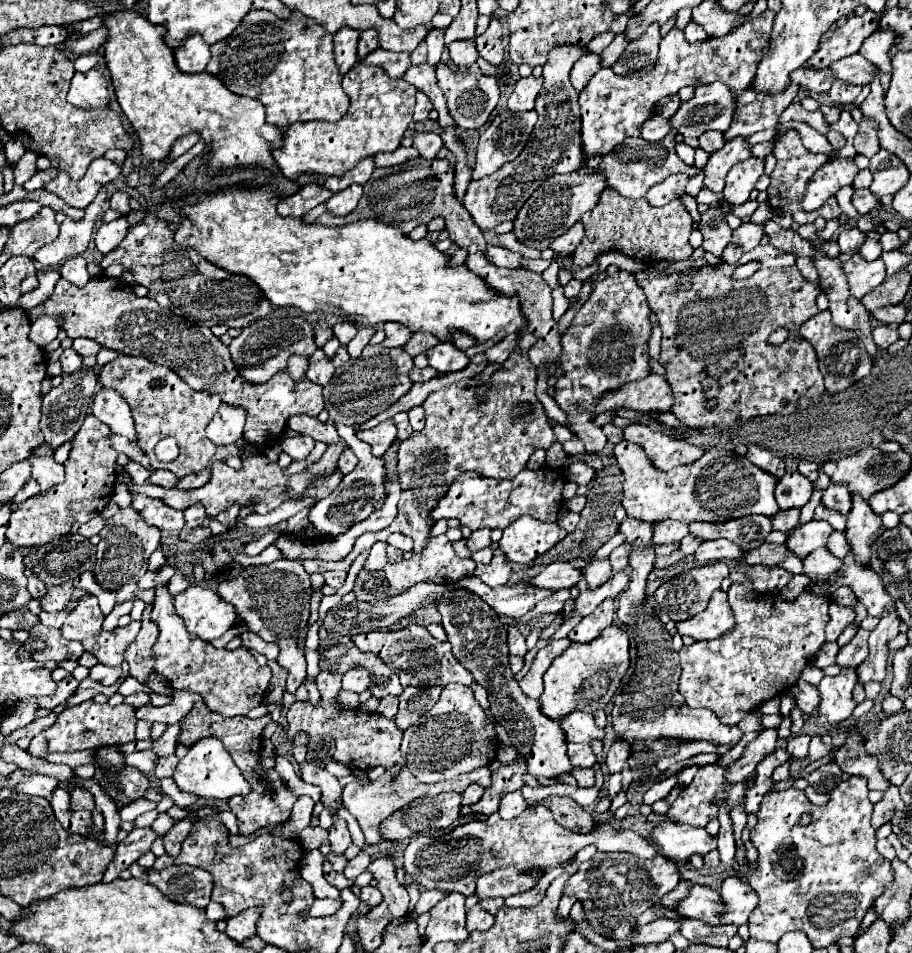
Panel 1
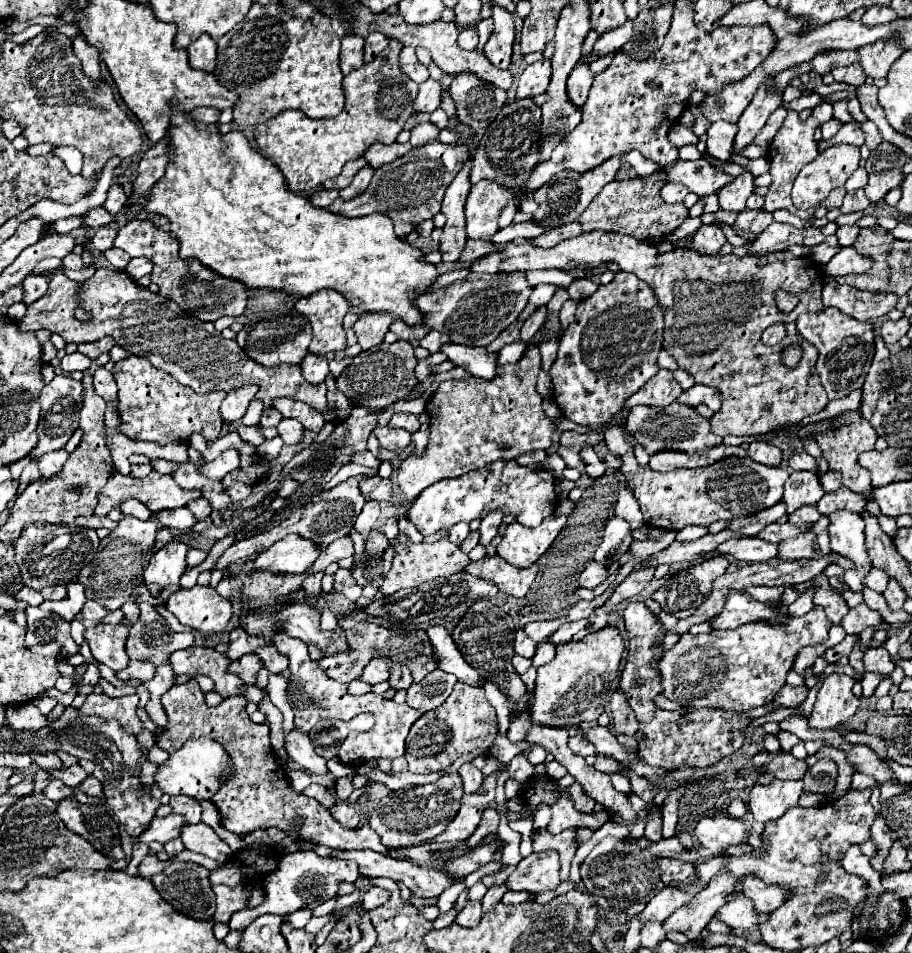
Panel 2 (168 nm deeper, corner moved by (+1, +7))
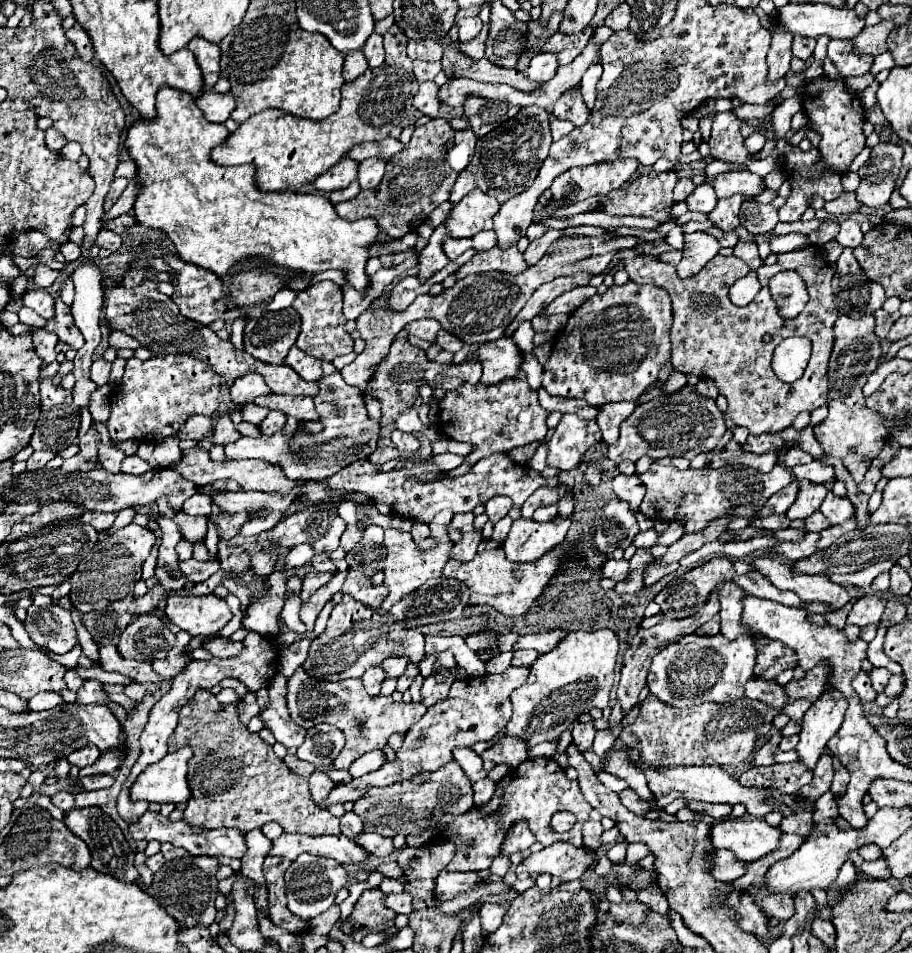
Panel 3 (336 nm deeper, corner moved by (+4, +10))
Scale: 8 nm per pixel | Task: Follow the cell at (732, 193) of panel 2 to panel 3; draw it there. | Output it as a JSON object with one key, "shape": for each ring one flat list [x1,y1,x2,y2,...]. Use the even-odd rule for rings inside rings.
{"shape":[[734,194,732,198,724,198,724,200,718,200,716,208,708,214,708,220,720,228,724,232,720,244,724,248,734,248,738,244,738,236,734,234,734,230,740,226,738,222,738,212,740,212,740,204,742,204,742,194]]}

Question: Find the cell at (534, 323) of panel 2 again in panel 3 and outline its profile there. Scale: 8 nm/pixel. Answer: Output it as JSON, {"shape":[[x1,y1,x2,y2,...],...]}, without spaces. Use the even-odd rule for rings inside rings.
{"shape":[[578,286,570,292,564,292,562,296,558,296,544,312,546,314,558,314,558,312,564,312,564,314,572,314,578,306,582,306,582,302,586,302,590,296,594,296,598,290,594,286]]}

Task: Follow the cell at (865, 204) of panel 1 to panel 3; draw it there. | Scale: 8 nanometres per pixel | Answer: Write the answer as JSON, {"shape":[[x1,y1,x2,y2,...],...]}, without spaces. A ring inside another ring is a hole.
{"shape":[[842,192,836,200,830,200,824,204,824,210,832,216,852,214,852,212,858,212,858,208,860,208,860,204,858,204,854,192]]}

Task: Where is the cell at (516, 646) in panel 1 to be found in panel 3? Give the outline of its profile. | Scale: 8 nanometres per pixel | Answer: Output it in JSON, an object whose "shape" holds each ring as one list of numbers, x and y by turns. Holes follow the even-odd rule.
{"shape":[[516,650,514,652,514,656,512,656,512,666,532,666,532,662,538,658,538,652,534,652,534,650]]}

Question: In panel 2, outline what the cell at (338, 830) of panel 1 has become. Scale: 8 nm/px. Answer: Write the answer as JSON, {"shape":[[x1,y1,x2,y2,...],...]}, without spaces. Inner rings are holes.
{"shape":[[337,799,337,803,329,809,329,813,333,813,333,817,335,817,341,825,345,825,345,827,349,827,349,829,357,827,357,823,359,823,359,819,361,819,357,807,355,807,353,803,341,801,341,799]]}

